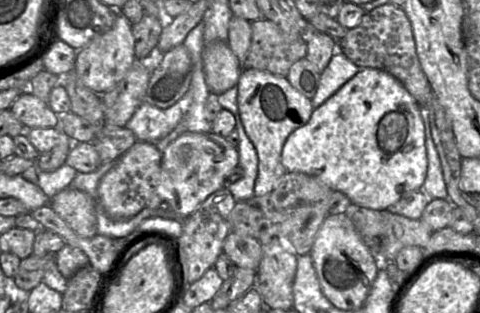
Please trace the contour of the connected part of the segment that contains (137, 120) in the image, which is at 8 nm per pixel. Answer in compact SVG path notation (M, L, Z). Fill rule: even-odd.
M143 101L125 127L134 133L137 141L157 142L171 133L179 125L181 120L182 111L180 109L179 101L167 109L159 109L150 103Z

